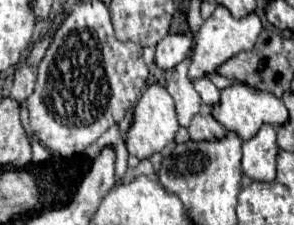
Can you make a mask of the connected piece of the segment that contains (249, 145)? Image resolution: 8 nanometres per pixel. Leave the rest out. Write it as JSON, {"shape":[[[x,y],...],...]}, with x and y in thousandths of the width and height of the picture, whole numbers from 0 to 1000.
{"shape":[[[895,551],[881,587],[827,631],[827,773],[854,800],[929,809],[935,791],[935,711],[942,711],[942,604],[935,560]]]}

